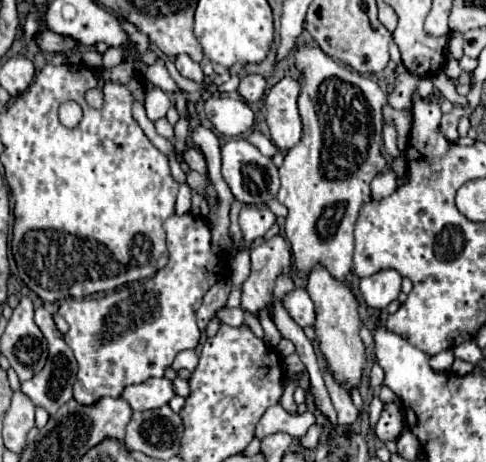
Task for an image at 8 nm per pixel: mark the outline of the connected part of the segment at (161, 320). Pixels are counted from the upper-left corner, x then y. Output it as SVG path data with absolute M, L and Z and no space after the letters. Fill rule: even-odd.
M173 213L163 223L167 231L167 249L169 261L163 269L159 269L153 277L131 283L119 291L103 295L99 299L65 299L59 305L59 315L69 323L69 331L63 335L65 343L71 347L77 359L77 381L73 385L73 399L81 405L95 405L101 397L119 397L127 385L143 383L149 377L163 377L165 369L171 367L175 355L185 349L195 349L199 343L199 329L195 321L195 313L201 307L203 295L223 277L229 277L227 257L223 253L213 251L211 247L211 229L209 223L201 215Z

